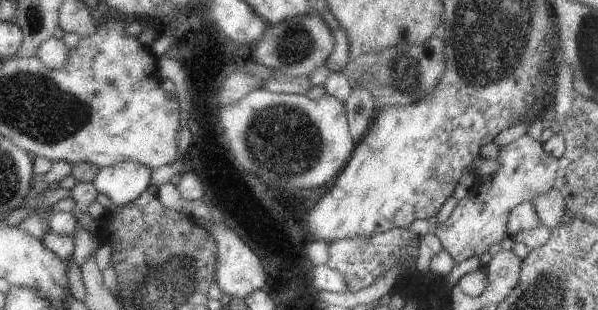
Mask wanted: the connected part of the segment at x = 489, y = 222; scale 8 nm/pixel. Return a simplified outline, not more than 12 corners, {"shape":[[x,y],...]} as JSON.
{"shape":[[529,135],[501,146],[430,230],[455,265],[508,236],[511,210],[554,188],[559,159]]}

